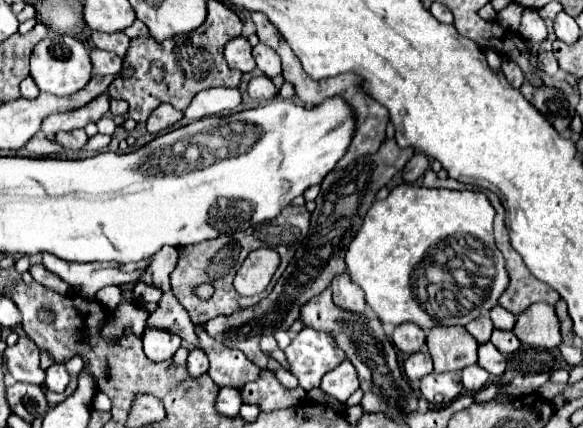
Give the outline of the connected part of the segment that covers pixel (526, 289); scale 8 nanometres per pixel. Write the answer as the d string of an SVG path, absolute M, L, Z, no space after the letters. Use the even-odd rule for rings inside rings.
M488 195L488 197L496 199L494 201L494 209L496 209L494 237L496 237L498 249L502 251L502 255L506 259L506 271L508 271L508 277L510 277L510 285L502 293L500 305L514 315L520 315L526 307L530 307L536 301L546 301L548 305L556 305L560 295L550 285L532 277L528 273L526 265L522 263L522 257L512 249L512 245L508 241L508 231L506 231L506 225L504 225L504 207L502 207L500 199L496 195Z

